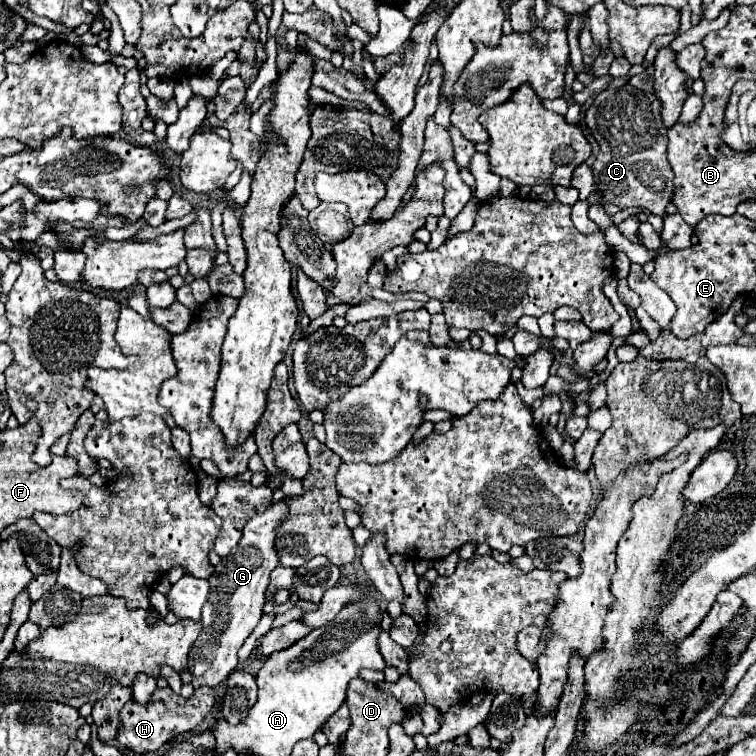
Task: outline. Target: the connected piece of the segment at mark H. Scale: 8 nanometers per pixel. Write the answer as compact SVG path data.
M211 686L195 688L193 696L187 700L177 696L173 690L157 688L155 694L151 694L151 702L147 702L147 706L143 706L135 700L131 700L131 702L127 702L127 706L123 706L121 716L119 716L117 740L121 746L129 748L135 754L145 754L145 752L157 750L169 738L195 730L205 720L205 716L211 712L213 704L215 704L215 690Z

